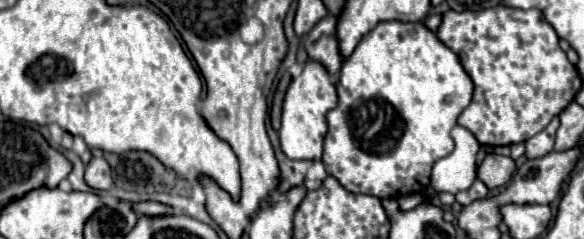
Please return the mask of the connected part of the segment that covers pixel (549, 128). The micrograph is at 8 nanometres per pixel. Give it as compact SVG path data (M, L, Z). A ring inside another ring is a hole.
M555 116L539 134L535 134L533 138L529 138L525 142L525 146L527 146L525 156L531 160L531 158L539 158L539 156L549 154L553 150L553 140L555 140L557 128L559 128L559 118Z

